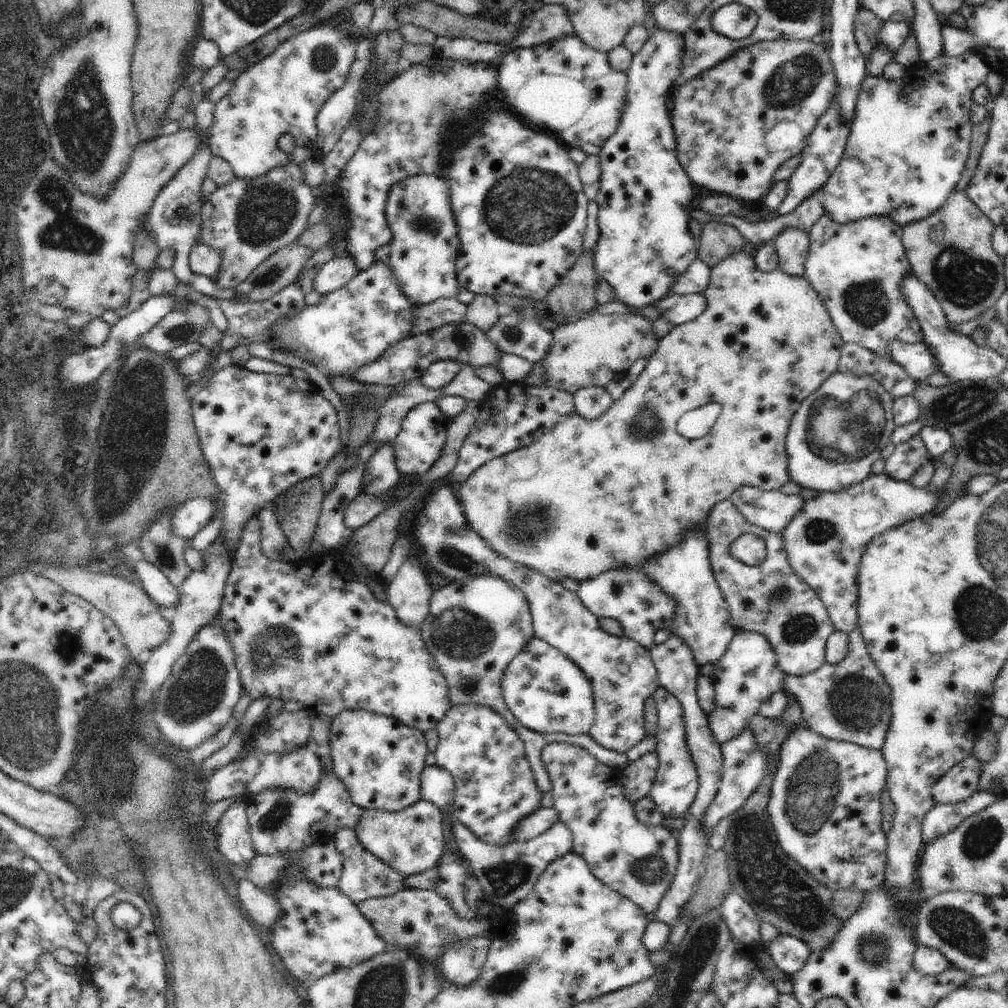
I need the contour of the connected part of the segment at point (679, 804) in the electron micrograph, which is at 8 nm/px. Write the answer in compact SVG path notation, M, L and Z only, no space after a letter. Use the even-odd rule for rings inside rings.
M660 686L652 698L655 700L658 713L656 734L658 744L655 752L659 758L659 767L649 795L665 817L677 817L686 814L692 806L699 789L699 776L685 740L685 714L680 701L666 688Z

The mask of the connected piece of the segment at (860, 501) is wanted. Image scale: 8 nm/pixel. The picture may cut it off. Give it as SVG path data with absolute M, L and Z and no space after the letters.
M870 473L862 482L838 492L818 493L818 496L805 500L802 508L790 520L783 530L785 551L790 566L802 578L817 597L826 606L829 617L836 631L852 632L857 627L857 606L859 586L857 576L863 552L868 543L875 537L887 533L893 528L902 526L917 518L925 518L937 505L941 490L932 492L924 488L916 488L910 481L899 481L886 473Z

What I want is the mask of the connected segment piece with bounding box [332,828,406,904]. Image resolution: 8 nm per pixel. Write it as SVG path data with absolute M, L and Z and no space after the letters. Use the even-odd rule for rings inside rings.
M343 828L333 834L332 842L341 852L343 858L344 869L342 871L338 888L350 898L354 904L373 899L376 897L389 897L400 889L405 888L403 880L406 878L397 873L393 868L384 864L377 856L368 852L356 836L355 830L351 828Z

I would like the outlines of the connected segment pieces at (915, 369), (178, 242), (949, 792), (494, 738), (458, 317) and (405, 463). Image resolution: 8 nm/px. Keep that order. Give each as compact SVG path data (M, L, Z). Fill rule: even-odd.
M894 339L889 342L889 357L902 366L916 381L925 381L934 371L938 371L938 363L929 346L924 342L905 343Z
M204 141L196 149L195 155L156 195L144 228L145 232L156 243L160 252L164 249L175 250L175 263L172 269L180 283L189 285L192 289L196 289L206 296L216 297L217 299L232 299L235 296L233 288L219 289L210 277L192 272L189 265L189 254L198 245L201 235L201 208L204 202L202 185L207 177L209 164L213 157L208 142Z
M974 755L966 757L953 766L933 786L934 804L958 804L970 798L979 790L979 780L982 774L983 762Z
M475 704L452 706L435 730L439 736L434 752L435 764L448 770L456 787L451 806L452 820L467 826L484 843L503 845L512 842L517 824L541 806L543 797L526 758L524 741L497 712Z
M440 297L434 302L416 306L416 313L413 314L414 326L407 336L429 333L444 325L461 325L466 322L466 318L467 304L458 301L456 297Z
M424 401L413 406L403 418L401 429L394 443L396 450L396 466L401 474L424 476L432 468L432 465L442 454L443 446L446 444L449 419L435 401Z

